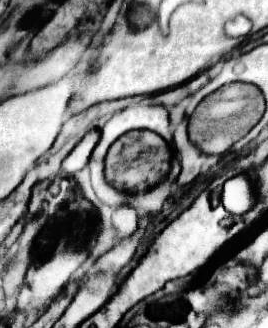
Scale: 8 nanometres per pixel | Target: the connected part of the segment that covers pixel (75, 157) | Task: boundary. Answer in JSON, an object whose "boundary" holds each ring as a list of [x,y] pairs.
{"boundary":[[[99,129],[87,131],[85,137],[73,147],[73,151],[63,159],[59,171],[71,171],[71,175],[75,175],[79,169],[83,169],[97,141],[99,141]]]}

